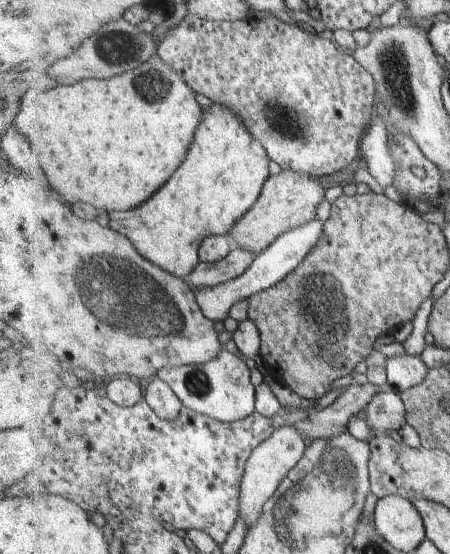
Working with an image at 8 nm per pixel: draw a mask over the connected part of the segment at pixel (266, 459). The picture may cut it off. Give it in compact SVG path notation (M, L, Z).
M283 425L263 441L254 453L250 456L240 490L240 518L249 527L245 536L249 534L251 528L259 522L263 512L263 506L277 492L281 481L298 465L298 462L306 453L302 432L295 425Z

